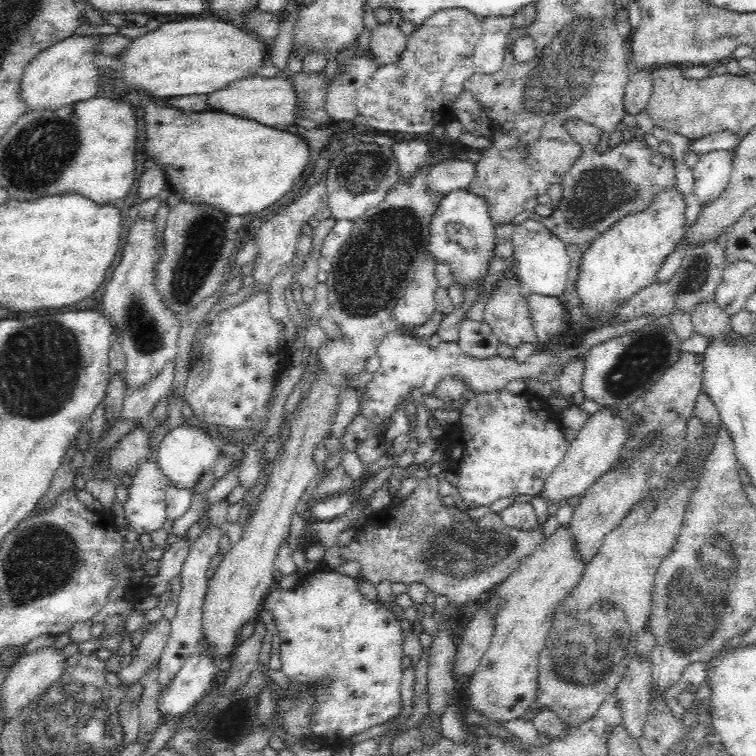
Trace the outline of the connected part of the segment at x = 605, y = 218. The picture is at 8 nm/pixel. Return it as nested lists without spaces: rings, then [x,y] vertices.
[[[634,139],[627,143],[621,142],[616,148],[608,149],[605,153],[587,153],[564,174],[561,182],[563,199],[558,208],[554,210],[553,215],[548,218],[540,218],[540,223],[552,229],[565,243],[573,242],[587,246],[598,233],[604,232],[614,221],[625,216],[626,212],[641,208],[645,201],[652,196],[652,192],[656,192],[664,184],[675,181],[675,171],[672,166],[671,158],[665,158],[658,152],[651,152],[645,141],[640,139]]]

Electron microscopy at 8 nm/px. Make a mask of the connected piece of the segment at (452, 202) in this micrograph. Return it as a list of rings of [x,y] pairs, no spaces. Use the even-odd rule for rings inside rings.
[[[464,189],[449,192],[447,195],[441,196],[440,200],[433,205],[432,212],[429,214],[429,236],[427,250],[430,251],[437,262],[443,262],[450,268],[452,272],[452,283],[456,284],[464,295],[464,302],[461,306],[469,308],[473,306],[480,292],[484,292],[484,284],[490,274],[490,260],[504,262],[506,258],[499,258],[494,252],[496,248],[495,226],[489,216],[488,205],[481,196],[476,196]]]

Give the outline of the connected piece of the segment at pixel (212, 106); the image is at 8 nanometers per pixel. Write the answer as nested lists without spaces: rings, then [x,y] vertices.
[[[254,75],[224,85],[224,88],[218,88],[216,92],[208,92],[204,95],[204,106],[206,110],[239,116],[267,127],[280,128],[291,124],[292,116],[294,116],[292,113],[294,92],[292,84],[290,85],[281,77],[262,78]]]

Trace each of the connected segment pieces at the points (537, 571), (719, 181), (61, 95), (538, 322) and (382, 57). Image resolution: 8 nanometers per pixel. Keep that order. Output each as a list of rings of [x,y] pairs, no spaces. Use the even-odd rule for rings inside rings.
[[[560,526],[555,533],[545,537],[537,548],[525,558],[514,572],[496,588],[497,617],[495,631],[486,654],[468,682],[468,702],[472,708],[492,722],[506,723],[514,718],[523,718],[527,710],[536,704],[539,696],[539,654],[543,649],[551,622],[558,604],[572,592],[582,576],[583,568],[573,556],[573,547],[568,538],[568,528]]]
[[[713,151],[699,156],[692,170],[691,201],[704,208],[718,200],[730,182],[732,169],[733,160],[728,152]]]
[[[72,34],[45,48],[26,64],[17,84],[16,102],[24,105],[25,112],[38,112],[58,110],[62,106],[92,98],[101,82],[101,72],[93,62],[93,55],[92,36]]]
[[[531,294],[526,300],[540,342],[549,341],[565,329],[565,310],[558,297]]]
[[[380,25],[372,31],[369,52],[378,68],[395,65],[403,59],[407,47],[407,37],[398,26]]]

